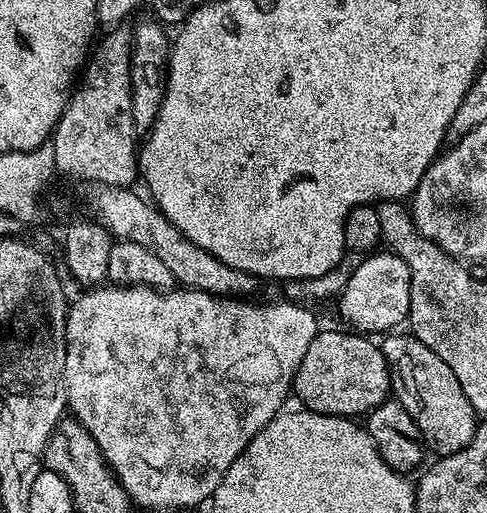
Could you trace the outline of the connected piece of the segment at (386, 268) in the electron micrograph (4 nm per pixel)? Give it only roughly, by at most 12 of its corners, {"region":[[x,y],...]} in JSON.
{"region":[[367,255],[336,304],[352,331],[392,333],[409,319],[411,270]]}

